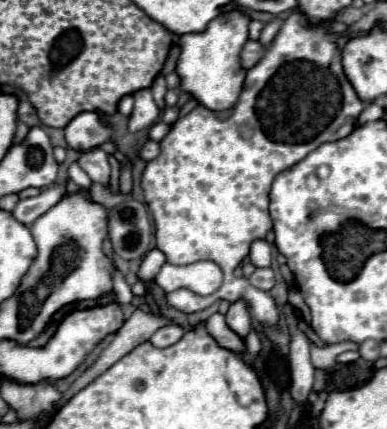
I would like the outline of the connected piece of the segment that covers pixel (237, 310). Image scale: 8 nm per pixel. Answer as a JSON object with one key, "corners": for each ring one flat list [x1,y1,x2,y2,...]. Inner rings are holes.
{"corners":[[236,300,230,304,228,312,226,312,226,322,228,326,238,334,238,336,246,336,252,328,252,322,250,322,250,308,244,300]]}

